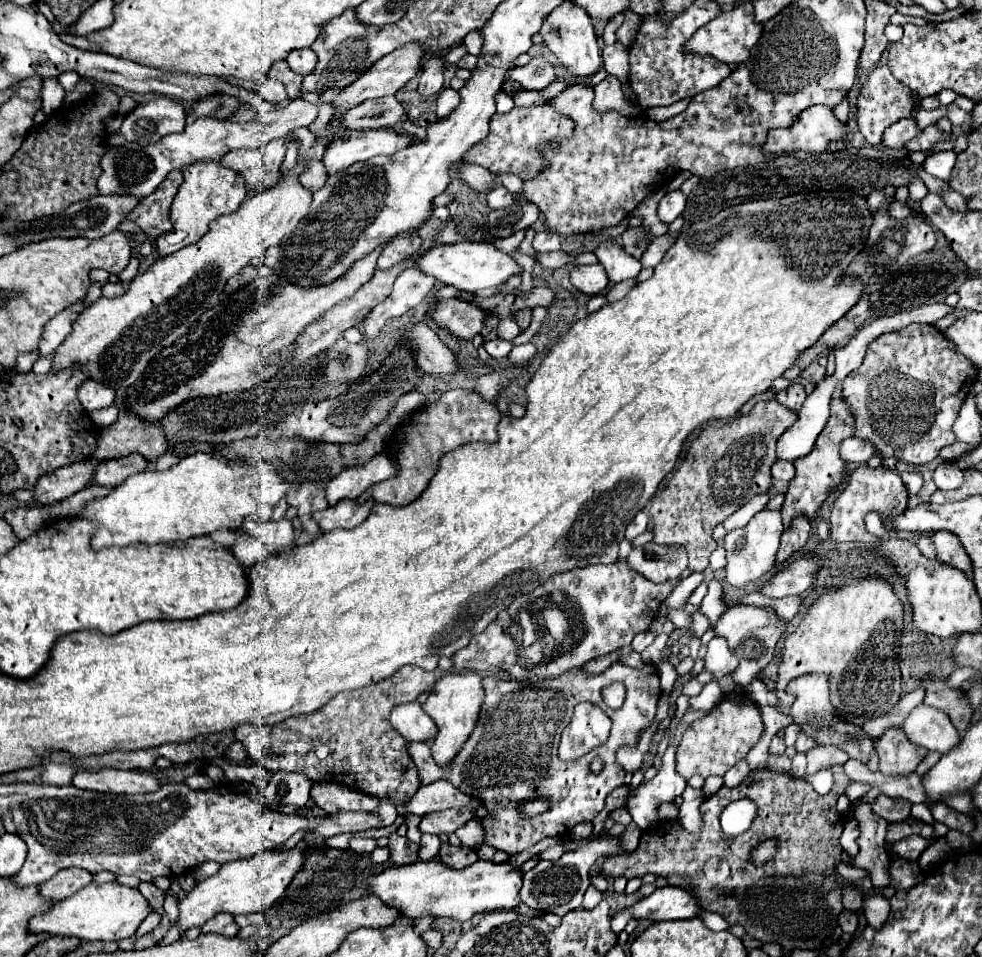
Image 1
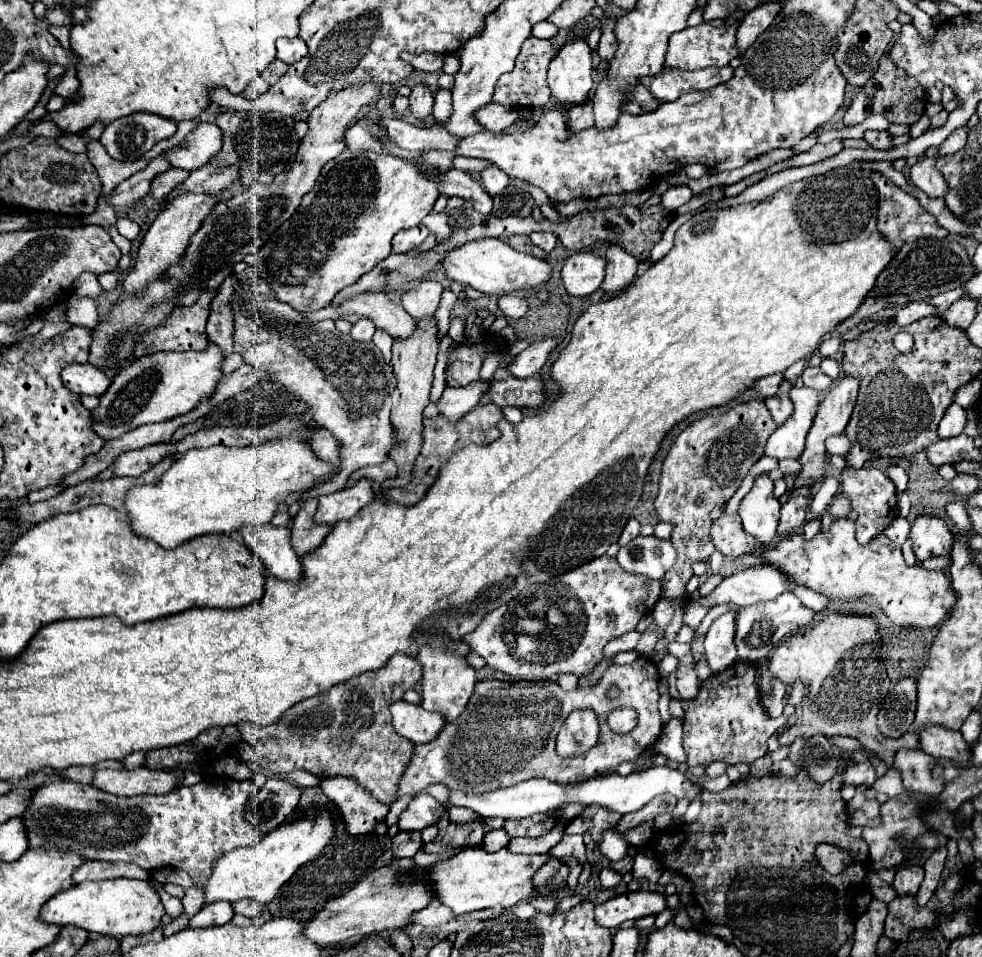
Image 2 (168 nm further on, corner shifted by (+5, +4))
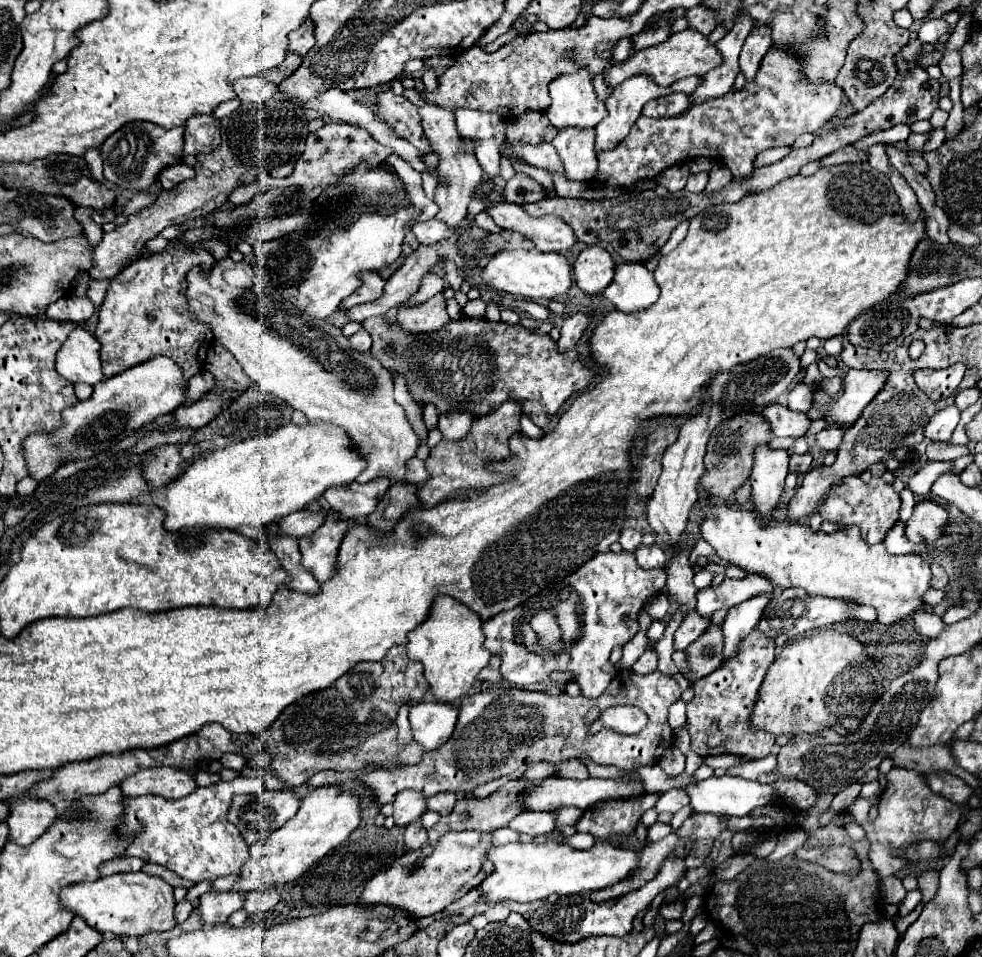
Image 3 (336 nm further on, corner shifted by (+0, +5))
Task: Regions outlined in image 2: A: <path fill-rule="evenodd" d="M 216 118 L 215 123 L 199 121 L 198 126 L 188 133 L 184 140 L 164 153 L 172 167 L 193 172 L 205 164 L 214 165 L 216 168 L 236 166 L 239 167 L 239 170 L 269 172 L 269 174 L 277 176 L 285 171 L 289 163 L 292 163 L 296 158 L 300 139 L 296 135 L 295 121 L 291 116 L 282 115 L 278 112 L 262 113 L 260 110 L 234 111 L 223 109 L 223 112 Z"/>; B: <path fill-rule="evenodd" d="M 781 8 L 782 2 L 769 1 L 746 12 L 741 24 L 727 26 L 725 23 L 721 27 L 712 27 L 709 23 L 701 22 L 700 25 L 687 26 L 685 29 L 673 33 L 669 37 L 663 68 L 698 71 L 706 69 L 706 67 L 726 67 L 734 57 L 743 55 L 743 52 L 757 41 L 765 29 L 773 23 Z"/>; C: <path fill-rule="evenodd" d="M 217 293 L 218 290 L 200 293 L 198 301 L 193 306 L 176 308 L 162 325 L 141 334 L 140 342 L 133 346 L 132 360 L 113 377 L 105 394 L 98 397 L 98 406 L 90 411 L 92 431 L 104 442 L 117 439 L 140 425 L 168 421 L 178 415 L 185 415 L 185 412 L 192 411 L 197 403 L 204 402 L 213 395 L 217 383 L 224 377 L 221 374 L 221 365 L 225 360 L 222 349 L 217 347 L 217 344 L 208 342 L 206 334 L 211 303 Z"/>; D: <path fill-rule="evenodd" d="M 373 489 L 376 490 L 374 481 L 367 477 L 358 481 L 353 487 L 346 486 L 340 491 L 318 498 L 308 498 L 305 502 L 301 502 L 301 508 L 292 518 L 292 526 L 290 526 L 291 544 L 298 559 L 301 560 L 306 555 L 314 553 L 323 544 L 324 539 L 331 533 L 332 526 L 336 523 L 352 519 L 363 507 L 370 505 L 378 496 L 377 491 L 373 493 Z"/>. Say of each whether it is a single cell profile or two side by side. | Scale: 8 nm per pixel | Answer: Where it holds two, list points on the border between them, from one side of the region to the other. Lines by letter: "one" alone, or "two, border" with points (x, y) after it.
A: two, border (216, 123), (221, 131), (222, 142), (220, 150), (208, 163)
B: two, border (738, 24), (735, 31), (735, 43), (740, 54)
C: two, border (208, 342), (202, 350), (157, 351), (132, 360)
D: two, border (318, 498), (313, 519), (320, 524), (331, 526)

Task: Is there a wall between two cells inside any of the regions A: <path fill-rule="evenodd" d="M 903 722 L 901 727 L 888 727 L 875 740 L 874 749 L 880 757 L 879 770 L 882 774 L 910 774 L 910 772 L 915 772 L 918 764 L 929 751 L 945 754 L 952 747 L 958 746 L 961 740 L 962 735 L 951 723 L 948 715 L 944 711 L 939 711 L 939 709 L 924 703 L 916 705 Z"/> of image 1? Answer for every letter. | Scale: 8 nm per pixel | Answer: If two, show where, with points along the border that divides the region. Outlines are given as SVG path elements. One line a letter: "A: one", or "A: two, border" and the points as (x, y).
A: two, border (901, 727), (901, 730), (911, 742), (929, 750)

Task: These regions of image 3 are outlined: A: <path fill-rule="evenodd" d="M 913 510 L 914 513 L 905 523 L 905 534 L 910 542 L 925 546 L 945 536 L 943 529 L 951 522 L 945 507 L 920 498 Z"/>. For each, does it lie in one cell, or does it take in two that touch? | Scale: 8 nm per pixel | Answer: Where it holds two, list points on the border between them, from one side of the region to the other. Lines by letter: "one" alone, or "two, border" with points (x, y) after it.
A: one

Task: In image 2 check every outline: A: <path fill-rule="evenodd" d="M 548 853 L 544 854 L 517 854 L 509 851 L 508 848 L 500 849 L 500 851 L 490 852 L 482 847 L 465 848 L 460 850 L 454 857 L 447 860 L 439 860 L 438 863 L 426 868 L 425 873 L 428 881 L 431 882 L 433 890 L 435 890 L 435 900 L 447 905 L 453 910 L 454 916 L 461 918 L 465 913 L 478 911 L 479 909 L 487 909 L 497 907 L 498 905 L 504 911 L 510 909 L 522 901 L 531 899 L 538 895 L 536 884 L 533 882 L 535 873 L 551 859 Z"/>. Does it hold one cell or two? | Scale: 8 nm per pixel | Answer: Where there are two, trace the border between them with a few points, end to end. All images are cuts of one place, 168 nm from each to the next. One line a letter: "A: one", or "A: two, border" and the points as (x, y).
A: one

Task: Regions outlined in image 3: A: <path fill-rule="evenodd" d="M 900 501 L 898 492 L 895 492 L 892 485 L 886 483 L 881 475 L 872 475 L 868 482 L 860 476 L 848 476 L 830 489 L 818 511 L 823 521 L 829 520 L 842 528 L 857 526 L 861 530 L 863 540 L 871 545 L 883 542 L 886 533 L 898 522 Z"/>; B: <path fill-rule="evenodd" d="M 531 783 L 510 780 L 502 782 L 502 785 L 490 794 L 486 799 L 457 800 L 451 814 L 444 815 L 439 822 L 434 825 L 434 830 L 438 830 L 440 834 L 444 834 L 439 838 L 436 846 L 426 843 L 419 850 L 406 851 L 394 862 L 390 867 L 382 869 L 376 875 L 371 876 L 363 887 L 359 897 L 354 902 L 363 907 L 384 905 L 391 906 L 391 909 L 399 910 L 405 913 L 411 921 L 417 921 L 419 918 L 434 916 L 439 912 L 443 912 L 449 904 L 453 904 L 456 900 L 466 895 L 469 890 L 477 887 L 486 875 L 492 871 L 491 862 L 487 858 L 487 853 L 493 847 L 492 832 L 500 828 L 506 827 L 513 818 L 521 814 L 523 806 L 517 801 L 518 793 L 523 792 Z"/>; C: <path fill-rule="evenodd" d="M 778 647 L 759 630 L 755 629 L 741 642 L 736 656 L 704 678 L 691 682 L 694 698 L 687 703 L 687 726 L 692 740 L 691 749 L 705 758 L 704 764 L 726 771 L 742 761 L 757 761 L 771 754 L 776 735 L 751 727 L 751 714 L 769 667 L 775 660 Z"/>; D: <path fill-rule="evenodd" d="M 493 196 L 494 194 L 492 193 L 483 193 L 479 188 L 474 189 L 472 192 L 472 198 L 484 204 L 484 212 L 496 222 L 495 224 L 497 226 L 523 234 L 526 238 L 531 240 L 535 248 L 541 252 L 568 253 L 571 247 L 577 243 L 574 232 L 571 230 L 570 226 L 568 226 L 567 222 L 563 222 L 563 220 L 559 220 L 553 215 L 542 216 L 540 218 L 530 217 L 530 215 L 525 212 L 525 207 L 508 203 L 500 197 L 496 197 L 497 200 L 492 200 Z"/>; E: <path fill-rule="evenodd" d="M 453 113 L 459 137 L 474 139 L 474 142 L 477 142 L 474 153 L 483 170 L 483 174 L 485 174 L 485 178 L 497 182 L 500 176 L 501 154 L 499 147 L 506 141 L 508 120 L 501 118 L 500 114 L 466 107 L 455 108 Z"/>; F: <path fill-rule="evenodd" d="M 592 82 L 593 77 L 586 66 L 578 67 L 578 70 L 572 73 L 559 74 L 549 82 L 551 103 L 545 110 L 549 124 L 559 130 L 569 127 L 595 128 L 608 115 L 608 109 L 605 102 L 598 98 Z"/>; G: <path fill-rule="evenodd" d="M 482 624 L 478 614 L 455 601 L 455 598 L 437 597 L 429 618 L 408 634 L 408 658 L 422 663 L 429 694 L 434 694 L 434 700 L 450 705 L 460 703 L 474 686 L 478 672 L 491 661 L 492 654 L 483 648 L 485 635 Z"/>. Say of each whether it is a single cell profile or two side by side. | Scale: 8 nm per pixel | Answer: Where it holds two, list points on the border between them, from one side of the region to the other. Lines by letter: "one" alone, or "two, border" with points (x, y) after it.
A: one
B: two, border (491, 833), (474, 830), (453, 830), (444, 834)
C: two, border (705, 758), (708, 755), (730, 753), (737, 755), (742, 760)
D: one
E: one
F: one
G: one

